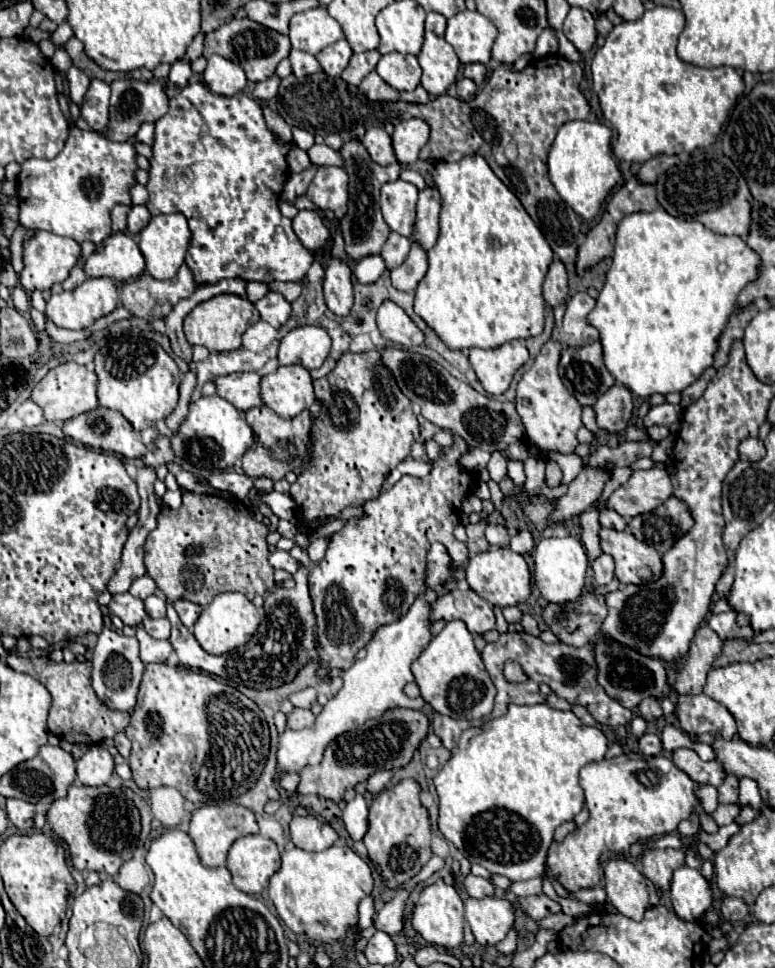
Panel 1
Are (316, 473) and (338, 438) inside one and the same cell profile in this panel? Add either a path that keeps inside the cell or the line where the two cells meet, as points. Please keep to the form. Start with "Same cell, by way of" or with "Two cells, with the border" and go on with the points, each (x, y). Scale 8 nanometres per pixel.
Same cell, by way of (320, 467)

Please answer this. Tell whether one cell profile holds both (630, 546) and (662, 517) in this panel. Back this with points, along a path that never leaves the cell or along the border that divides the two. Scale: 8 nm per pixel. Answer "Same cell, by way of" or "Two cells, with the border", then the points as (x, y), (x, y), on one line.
Two cells, with the border (627, 528), (632, 530), (636, 539), (648, 543), (649, 546), (654, 547), (658, 553), (662, 554)

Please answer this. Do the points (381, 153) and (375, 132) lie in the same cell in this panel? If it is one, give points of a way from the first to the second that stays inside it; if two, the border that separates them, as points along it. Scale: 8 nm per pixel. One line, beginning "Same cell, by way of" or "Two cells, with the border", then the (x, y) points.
Same cell, by way of (385, 151)

